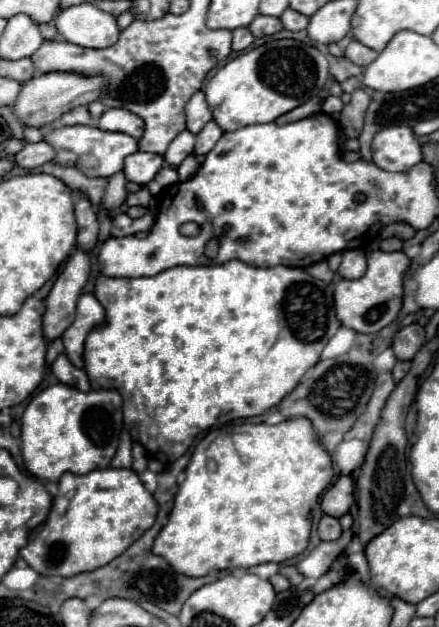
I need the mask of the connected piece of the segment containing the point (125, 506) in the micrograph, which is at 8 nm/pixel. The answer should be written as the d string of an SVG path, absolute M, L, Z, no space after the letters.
M128 468L94 470L86 476L66 472L42 530L20 550L30 568L42 576L76 576L106 566L132 546L152 524L158 504L138 474Z

